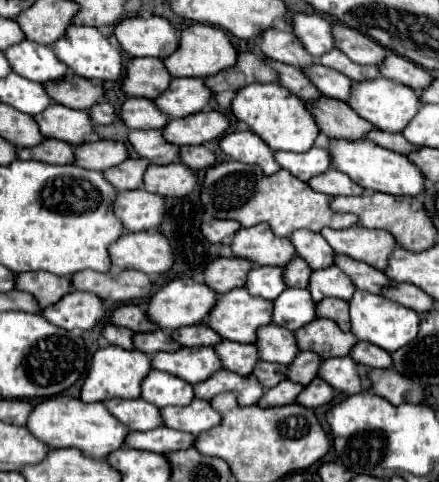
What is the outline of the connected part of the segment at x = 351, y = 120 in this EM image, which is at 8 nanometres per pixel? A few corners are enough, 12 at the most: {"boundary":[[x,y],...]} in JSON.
{"boundary":[[336,98],[308,102],[320,130],[334,140],[364,140],[374,130]]}

